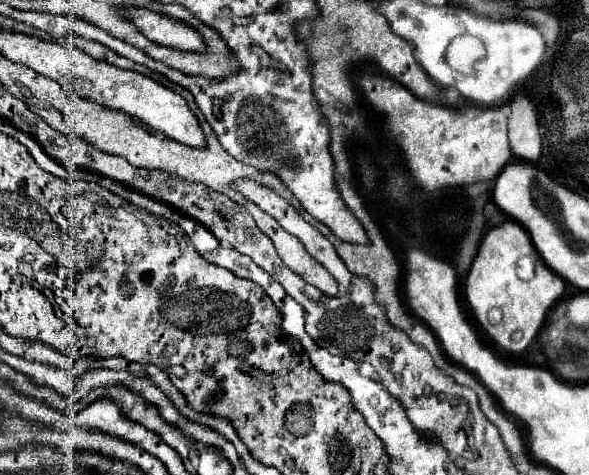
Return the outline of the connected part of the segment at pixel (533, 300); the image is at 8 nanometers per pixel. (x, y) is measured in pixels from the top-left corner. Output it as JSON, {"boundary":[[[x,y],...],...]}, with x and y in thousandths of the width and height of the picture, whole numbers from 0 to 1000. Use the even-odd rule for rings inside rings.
{"boundary":[[[857,465],[854,474],[837,478],[817,507],[813,528],[803,545],[803,558],[796,566],[789,613],[793,613],[793,634],[796,634],[806,667],[813,672],[813,680],[823,688],[823,697],[854,735],[885,743],[902,722],[902,714],[912,705],[912,697],[919,693],[932,646],[956,621],[959,592],[949,579],[935,575],[935,566],[925,562],[925,554],[919,549],[915,533],[908,528],[891,482],[874,465]],[[891,537],[905,541],[905,549],[908,549],[908,583],[898,592],[888,592],[878,579],[878,549]],[[837,646],[851,651],[851,659],[854,659],[854,672],[840,684],[830,680],[830,655]]]}

